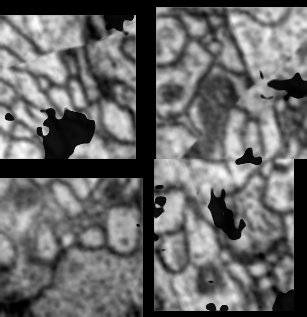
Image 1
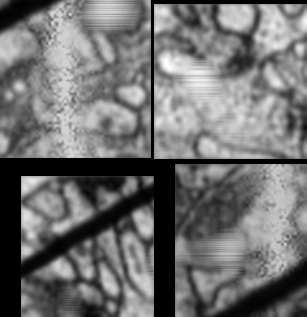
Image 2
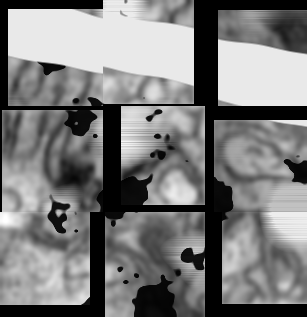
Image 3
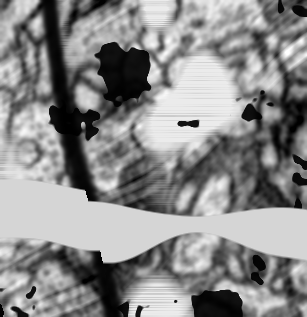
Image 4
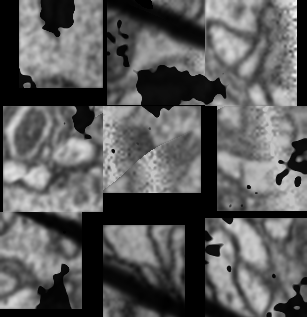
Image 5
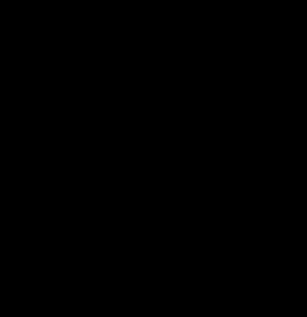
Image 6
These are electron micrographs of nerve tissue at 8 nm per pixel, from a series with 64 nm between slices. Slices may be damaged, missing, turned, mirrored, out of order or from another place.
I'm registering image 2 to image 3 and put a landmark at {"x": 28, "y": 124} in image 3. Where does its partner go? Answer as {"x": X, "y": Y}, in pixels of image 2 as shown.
{"x": 138, "y": 260}

